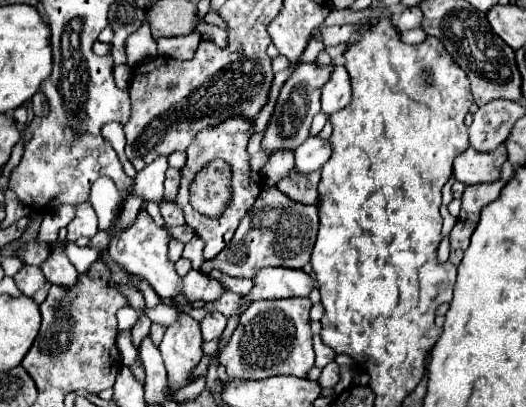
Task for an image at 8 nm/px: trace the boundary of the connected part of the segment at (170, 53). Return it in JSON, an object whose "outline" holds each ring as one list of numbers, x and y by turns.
{"outline":[[196,29,188,35,180,35,174,39,158,39,158,55,188,61,194,55,194,51,198,49,200,41,202,41,202,37]]}

